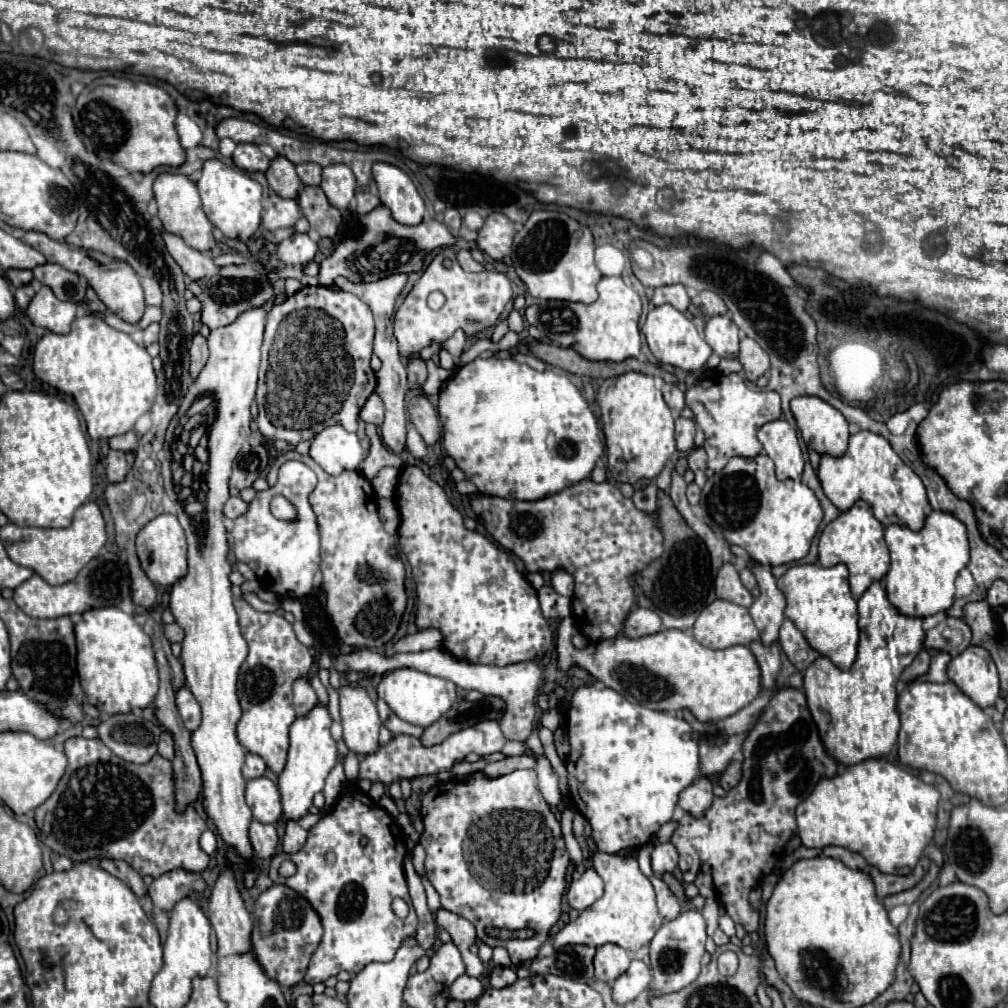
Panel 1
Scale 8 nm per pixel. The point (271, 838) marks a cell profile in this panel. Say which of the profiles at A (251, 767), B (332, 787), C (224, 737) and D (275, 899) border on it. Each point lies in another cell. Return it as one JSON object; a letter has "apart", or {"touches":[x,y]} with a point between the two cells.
{"A":"apart","B":"apart","C":{"touches":[250,841]},"D":"apart"}

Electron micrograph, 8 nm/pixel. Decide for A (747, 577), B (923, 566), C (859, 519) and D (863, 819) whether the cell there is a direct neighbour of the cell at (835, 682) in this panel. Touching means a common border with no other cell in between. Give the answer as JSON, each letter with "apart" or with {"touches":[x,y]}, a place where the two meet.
{"A":"apart","B":{"touches":[894,607]},"C":{"touches":[867,588]},"D":{"touches":[865,759]}}

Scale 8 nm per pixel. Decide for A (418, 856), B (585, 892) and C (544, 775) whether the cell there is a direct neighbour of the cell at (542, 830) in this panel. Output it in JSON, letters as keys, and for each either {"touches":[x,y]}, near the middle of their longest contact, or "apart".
{"A":{"touches":[425,855]},"B":{"touches":[565,893]},"C":{"touches":[540,791]}}

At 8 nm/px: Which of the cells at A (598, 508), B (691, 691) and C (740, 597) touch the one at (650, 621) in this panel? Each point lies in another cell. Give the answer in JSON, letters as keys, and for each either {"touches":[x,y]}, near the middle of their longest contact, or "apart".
{"A":{"touches":[626,617]},"B":{"touches":[645,635]},"C":"apart"}

